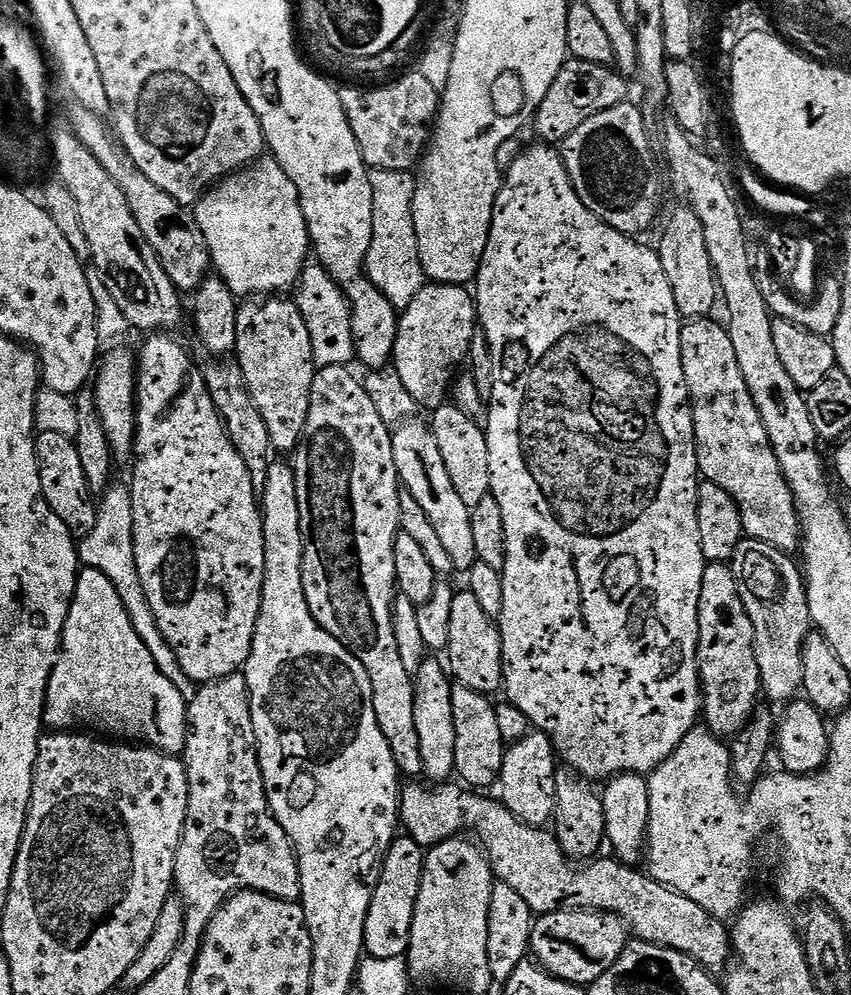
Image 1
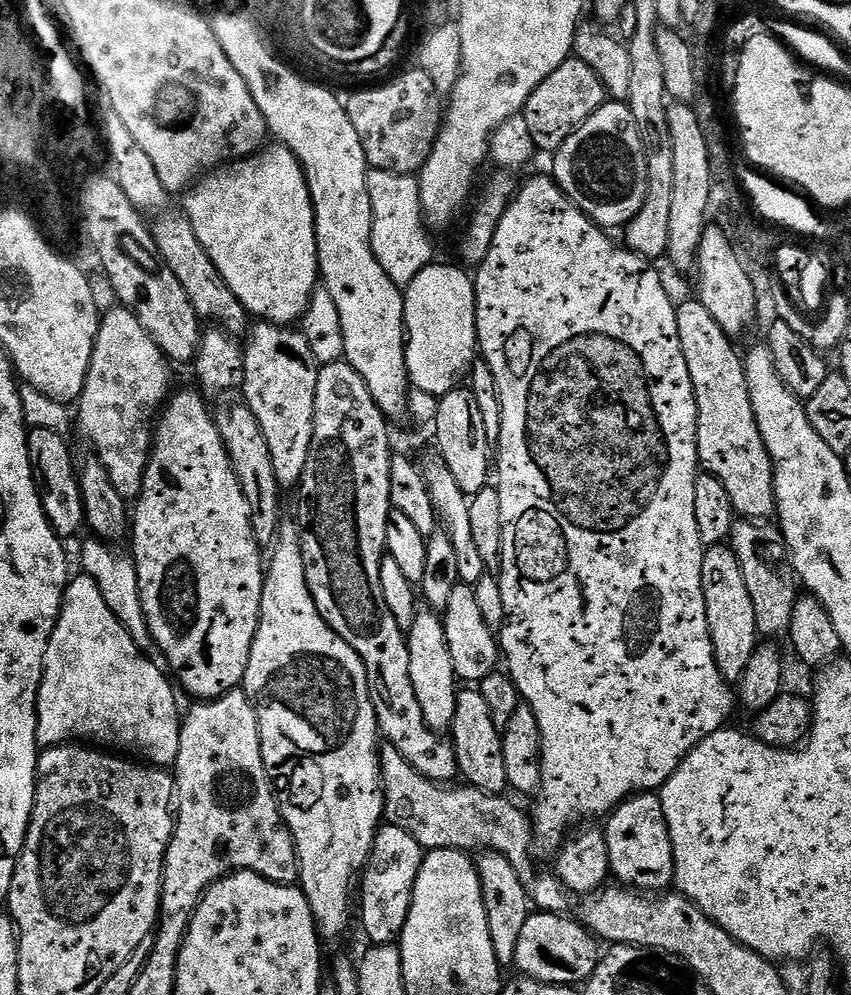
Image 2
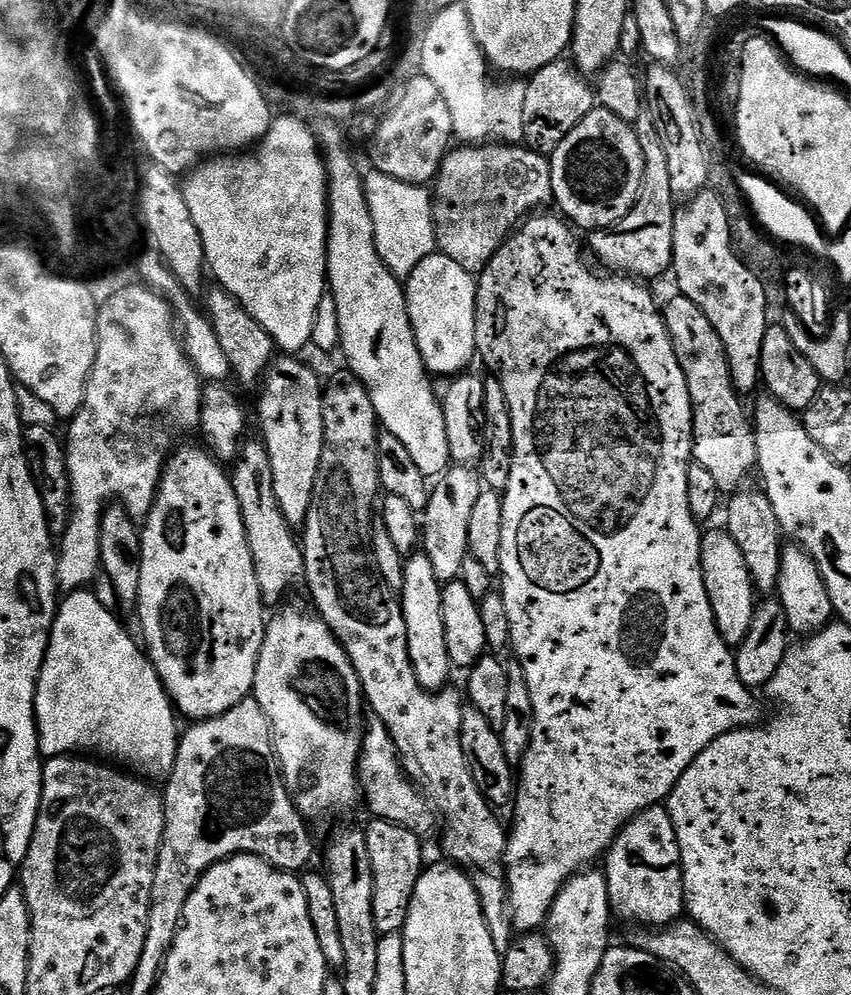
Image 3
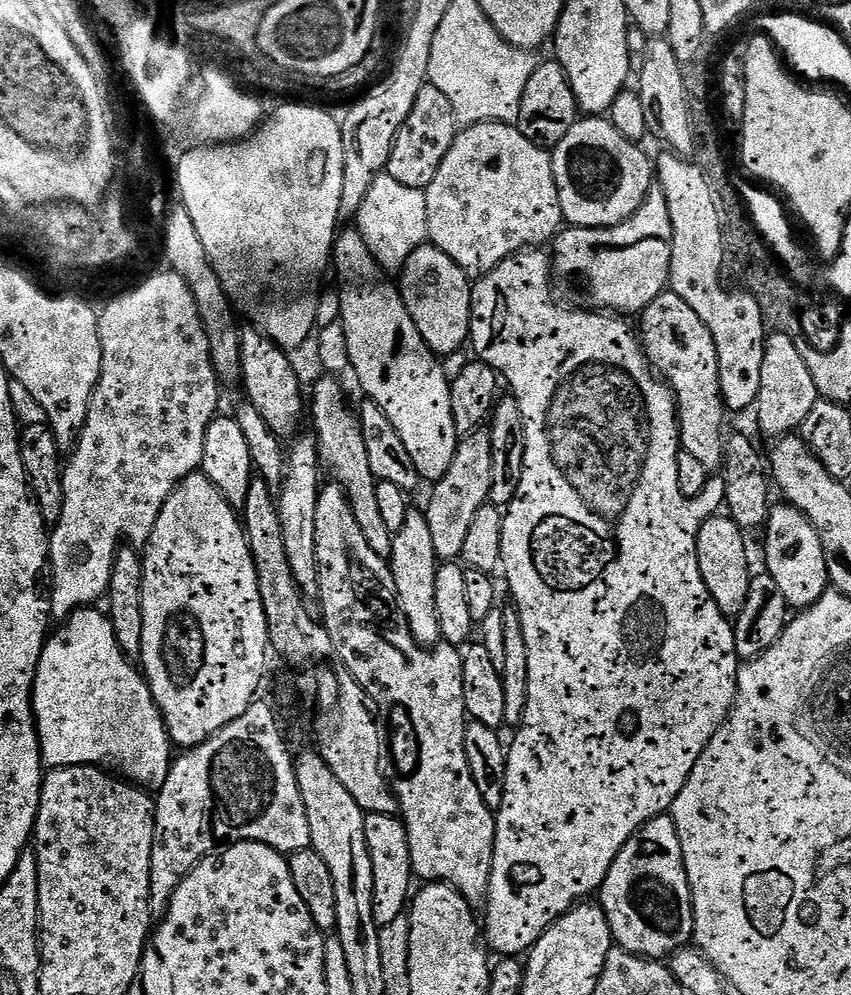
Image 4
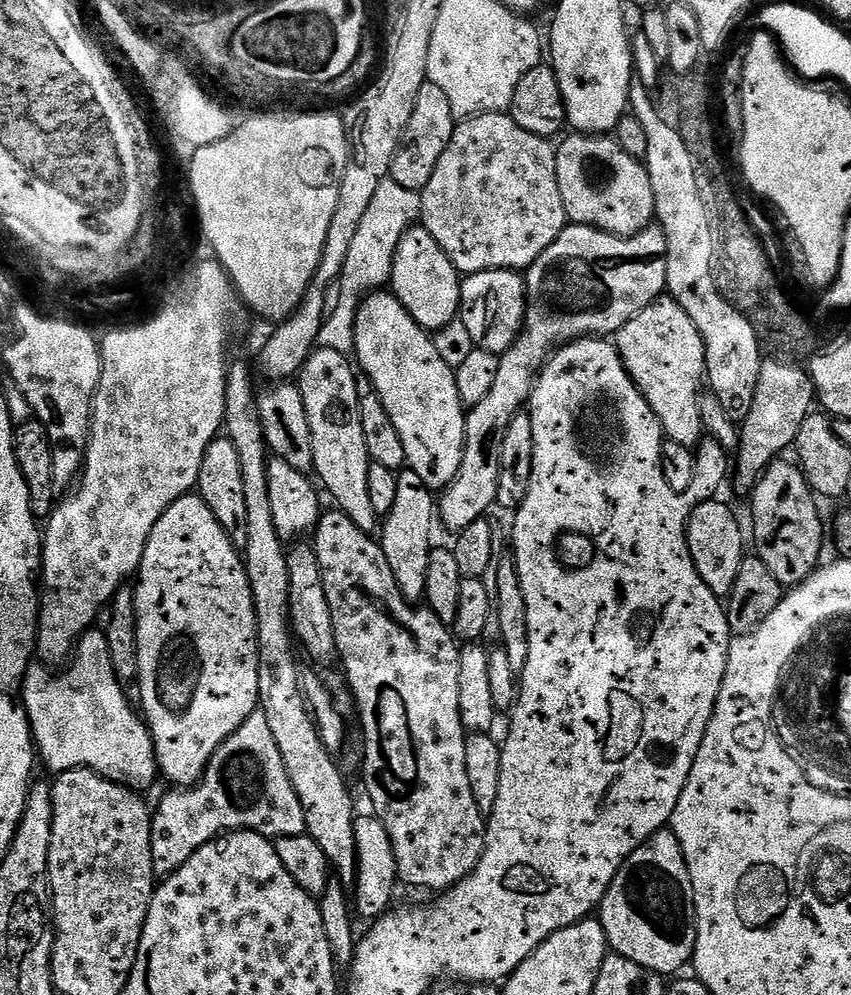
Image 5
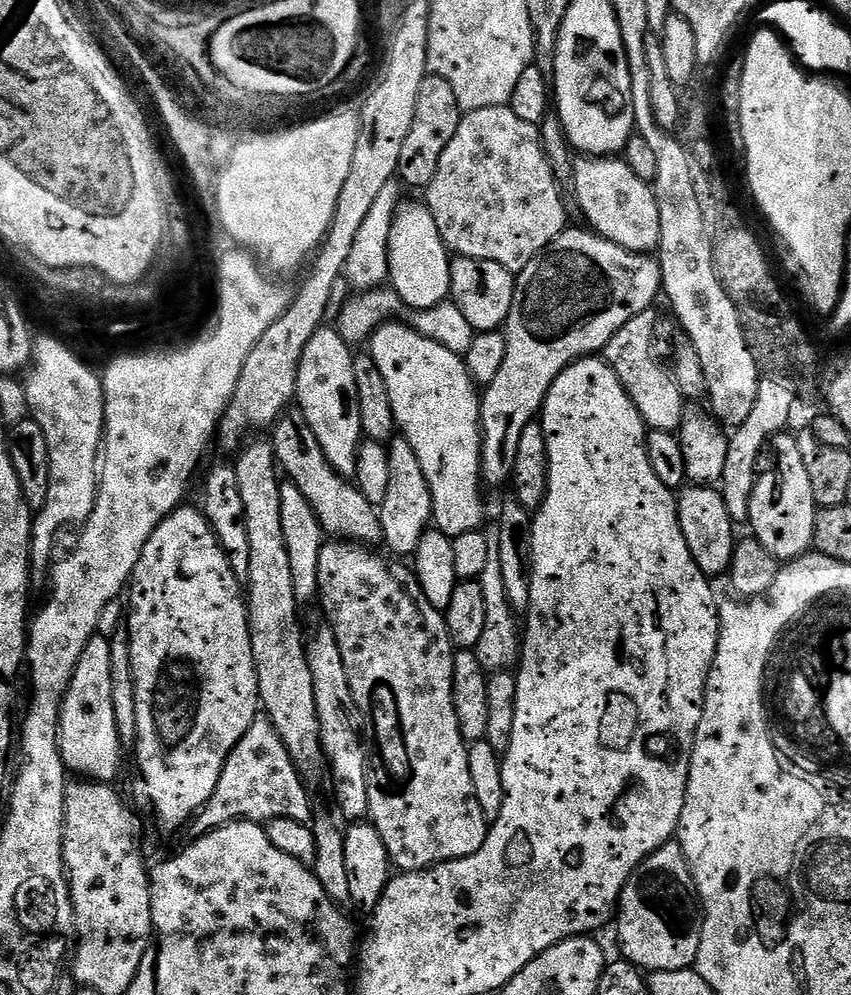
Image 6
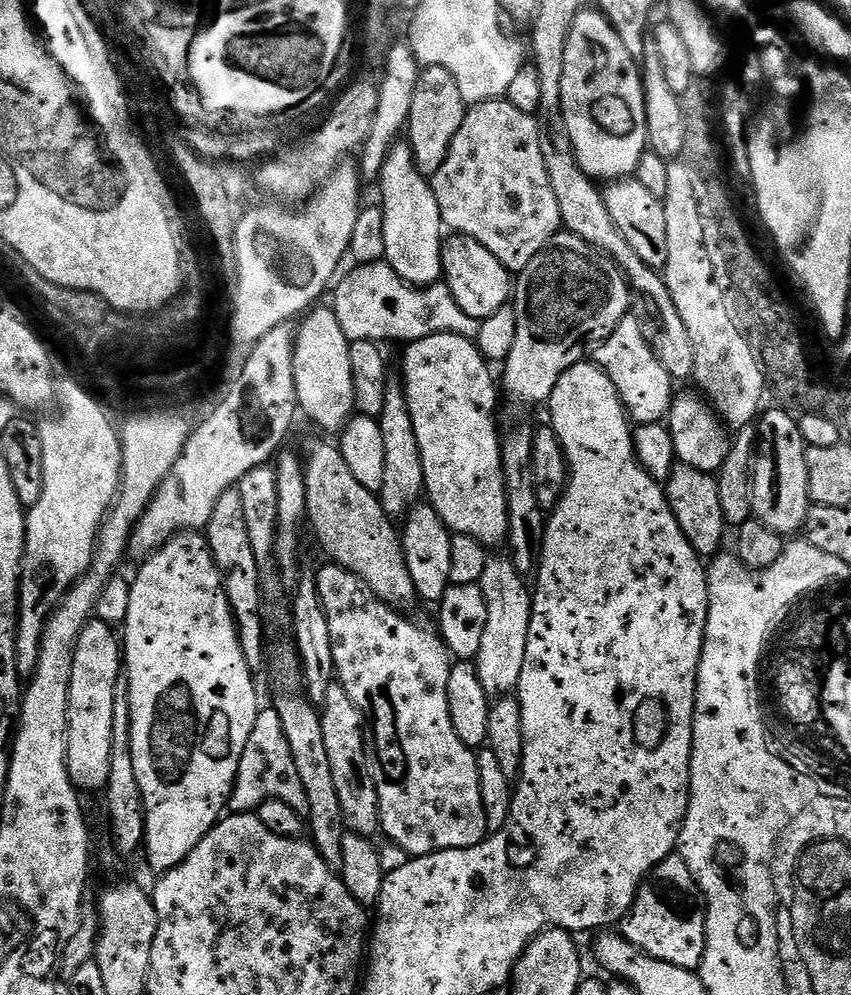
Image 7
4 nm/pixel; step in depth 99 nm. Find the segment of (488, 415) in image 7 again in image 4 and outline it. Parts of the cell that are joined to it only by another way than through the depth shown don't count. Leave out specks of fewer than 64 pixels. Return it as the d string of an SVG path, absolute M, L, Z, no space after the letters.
M354 226L341 231L332 246L332 260L336 264L336 276L340 279L338 291L340 293L340 319L346 334L346 350L350 350L352 372L360 383L363 395L372 400L394 422L394 430L398 430L406 451L418 470L421 481L435 482L440 480L450 470L450 462L454 462L454 454L458 437L454 426L454 410L450 402L452 386L444 373L444 365L435 352L431 352L418 334L418 326L414 326L414 318L404 305L400 297L400 289L378 266L374 254L366 246L366 238Z

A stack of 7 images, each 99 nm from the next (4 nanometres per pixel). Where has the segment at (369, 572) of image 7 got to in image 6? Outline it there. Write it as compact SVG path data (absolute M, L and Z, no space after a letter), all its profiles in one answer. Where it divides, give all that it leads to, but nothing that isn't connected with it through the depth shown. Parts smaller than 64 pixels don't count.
M299 410L285 412L271 429L270 439L283 475L291 484L298 486L306 502L314 506L314 514L318 514L318 522L329 537L365 546L376 546L383 541L379 511L373 504L366 502L366 498L362 498L349 477L340 476L334 466L326 462L326 454L322 454L322 446L318 446L318 438L314 438L310 422L306 422Z

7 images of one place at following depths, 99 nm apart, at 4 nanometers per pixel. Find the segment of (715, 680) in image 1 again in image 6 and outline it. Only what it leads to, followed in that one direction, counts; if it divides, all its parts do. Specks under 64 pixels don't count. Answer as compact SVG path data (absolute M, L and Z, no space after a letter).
M707 484L685 487L679 493L676 509L680 523L680 538L686 542L698 570L702 570L709 578L720 576L723 572L725 575L732 567L732 555L736 549L738 533L730 514L726 511L726 502L722 502L719 487Z

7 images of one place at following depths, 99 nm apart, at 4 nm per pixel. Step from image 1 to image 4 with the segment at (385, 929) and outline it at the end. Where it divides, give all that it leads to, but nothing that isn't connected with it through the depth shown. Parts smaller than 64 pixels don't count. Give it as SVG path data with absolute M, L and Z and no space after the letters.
M370 812L365 815L364 821L366 846L370 846L370 863L374 866L374 922L381 929L405 913L414 892L410 842L406 838L404 821L399 815Z

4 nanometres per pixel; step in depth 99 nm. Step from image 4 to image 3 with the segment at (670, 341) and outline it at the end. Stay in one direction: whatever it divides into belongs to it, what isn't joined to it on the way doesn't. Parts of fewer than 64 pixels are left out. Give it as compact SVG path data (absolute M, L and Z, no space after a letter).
M673 296L662 311L692 399L692 460L711 474L721 494L741 491L748 475L757 471L753 421L749 413L748 416L744 413L741 393L730 378L730 366L718 330L710 326L710 318L706 318L690 298Z

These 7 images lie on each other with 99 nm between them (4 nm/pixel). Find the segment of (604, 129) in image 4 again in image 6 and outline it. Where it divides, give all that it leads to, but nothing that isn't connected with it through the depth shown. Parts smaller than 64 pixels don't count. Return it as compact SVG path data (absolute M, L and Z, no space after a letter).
M581 155L572 165L570 187L576 191L576 204L584 215L583 223L596 235L622 246L628 252L652 254L659 249L662 222L658 218L653 185L638 178L623 159Z

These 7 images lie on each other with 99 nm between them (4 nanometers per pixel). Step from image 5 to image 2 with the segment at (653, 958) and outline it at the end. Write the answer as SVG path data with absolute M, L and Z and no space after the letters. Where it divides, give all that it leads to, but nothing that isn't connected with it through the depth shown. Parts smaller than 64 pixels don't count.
M656 792L628 797L615 808L603 825L610 850L610 872L621 885L644 894L660 894L673 887L676 879L674 856L662 802Z

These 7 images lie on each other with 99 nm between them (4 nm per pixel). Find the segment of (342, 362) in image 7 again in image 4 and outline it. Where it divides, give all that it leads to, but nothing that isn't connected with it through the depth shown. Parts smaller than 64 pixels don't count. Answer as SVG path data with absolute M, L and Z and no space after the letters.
M331 374L321 375L321 380L312 388L312 396L310 392L310 420L312 416L312 424L317 445L320 449L320 462L326 469L329 477L335 478L342 485L344 493L348 496L350 506L354 510L354 519L358 522L362 534L366 537L366 543L370 545L370 550L374 550L374 554L388 558L392 555L392 537L393 532L390 526L386 526L386 521L382 519L382 513L378 507L378 490L376 489L376 475L370 470L370 458L366 458L366 442L362 438L362 430L360 429L360 417L357 409L348 405L348 396L344 393L344 388L339 379Z

